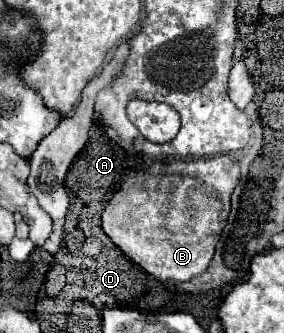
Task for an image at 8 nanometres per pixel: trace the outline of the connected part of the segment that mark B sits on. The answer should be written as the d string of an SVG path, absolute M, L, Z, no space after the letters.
M230 155L182 161L182 165L156 165L156 169L148 171L144 179L128 179L122 183L122 187L114 193L114 199L110 199L108 207L102 213L102 229L114 245L118 245L152 277L160 281L190 281L192 277L206 271L214 255L216 241L230 211L230 193L234 191L238 179L240 167L238 161L234 161Z

